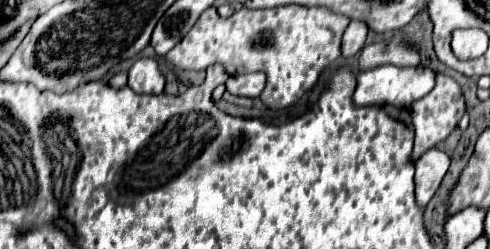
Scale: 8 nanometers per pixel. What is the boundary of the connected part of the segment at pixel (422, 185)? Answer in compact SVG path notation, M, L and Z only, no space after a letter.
M429 148L417 162L415 162L415 170L417 170L417 204L419 208L425 208L427 202L431 200L431 196L435 194L435 190L439 188L445 172L449 168L449 156L445 152L441 152L439 148Z

